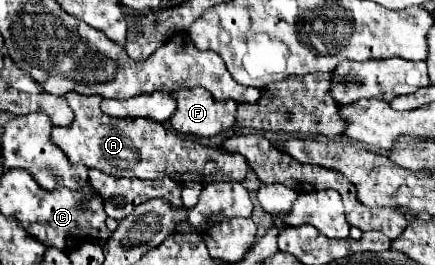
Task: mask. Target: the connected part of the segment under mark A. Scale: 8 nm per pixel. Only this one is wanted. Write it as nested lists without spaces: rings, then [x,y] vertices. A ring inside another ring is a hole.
[[[69,91],[65,95],[75,119],[69,127],[53,127],[51,139],[67,153],[71,163],[85,163],[109,175],[133,177],[133,179],[161,179],[171,177],[183,181],[237,181],[241,183],[247,175],[247,163],[243,155],[229,155],[219,149],[199,145],[189,137],[181,137],[175,131],[165,129],[161,123],[149,123],[149,119],[119,119],[105,115],[99,109],[103,97],[79,95]]]

